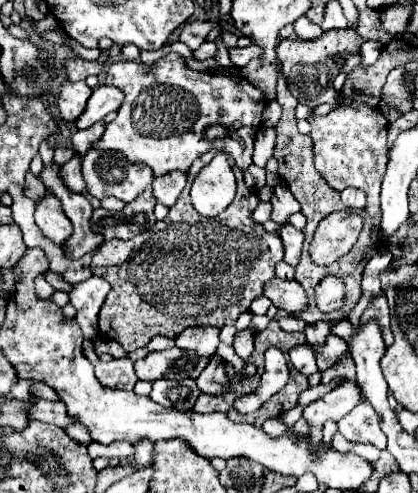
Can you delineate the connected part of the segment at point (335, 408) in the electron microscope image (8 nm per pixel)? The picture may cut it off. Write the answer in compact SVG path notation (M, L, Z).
M343 382L321 400L309 404L303 410L303 418L311 426L311 442L316 447L323 438L323 426L327 420L339 420L349 414L361 402L361 390L355 382Z

